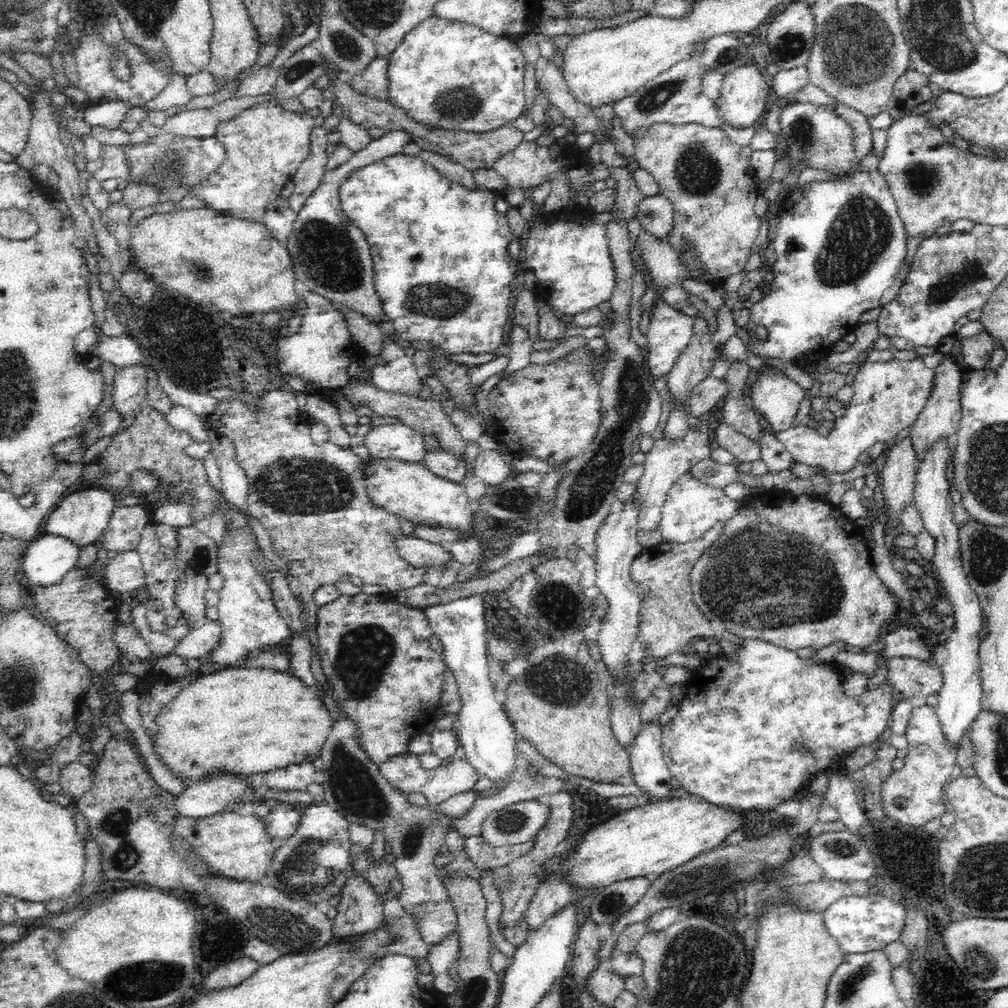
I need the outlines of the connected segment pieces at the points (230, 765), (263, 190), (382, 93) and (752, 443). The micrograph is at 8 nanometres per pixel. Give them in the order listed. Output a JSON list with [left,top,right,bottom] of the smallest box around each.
[[148,667,332,784],[188,101,319,223],[345,57,388,99],[715,422,761,463]]

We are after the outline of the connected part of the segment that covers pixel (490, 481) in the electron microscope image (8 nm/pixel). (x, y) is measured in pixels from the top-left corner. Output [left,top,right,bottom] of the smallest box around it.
[474,448,514,486]

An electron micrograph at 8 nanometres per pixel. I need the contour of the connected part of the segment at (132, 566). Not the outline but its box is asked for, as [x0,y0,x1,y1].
[103,550,146,606]

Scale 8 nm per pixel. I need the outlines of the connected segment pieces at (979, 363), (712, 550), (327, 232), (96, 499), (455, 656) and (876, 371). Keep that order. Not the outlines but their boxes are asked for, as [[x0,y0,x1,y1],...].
[[961,328,994,370],[691,489,898,650],[284,129,413,324],[45,487,117,549],[424,593,519,780],[778,356,934,474]]

